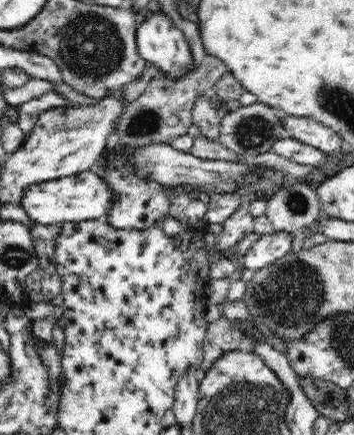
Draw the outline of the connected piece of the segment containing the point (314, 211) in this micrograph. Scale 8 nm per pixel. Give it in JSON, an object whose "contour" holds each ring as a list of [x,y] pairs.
{"contour":[[[296,182],[289,187],[278,189],[277,193],[266,200],[266,216],[275,231],[296,233],[311,225],[322,213],[322,201],[311,187]]]}

